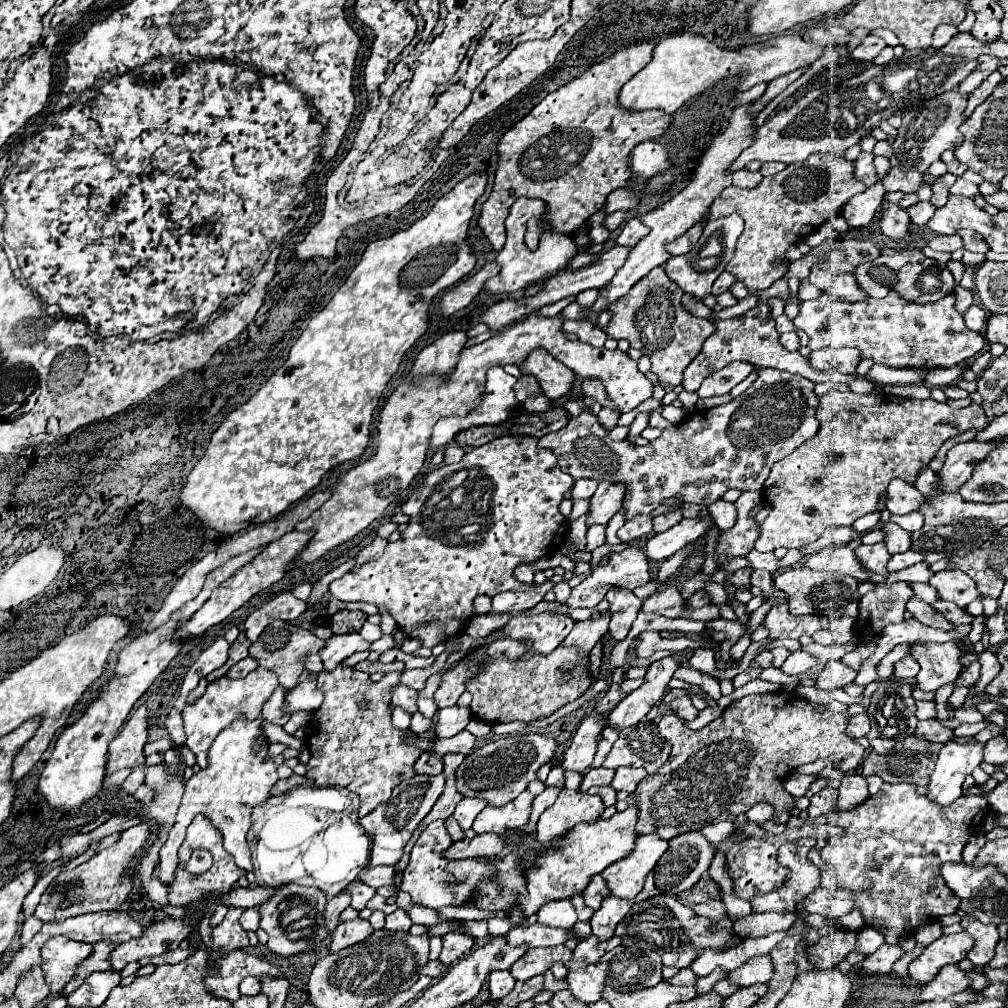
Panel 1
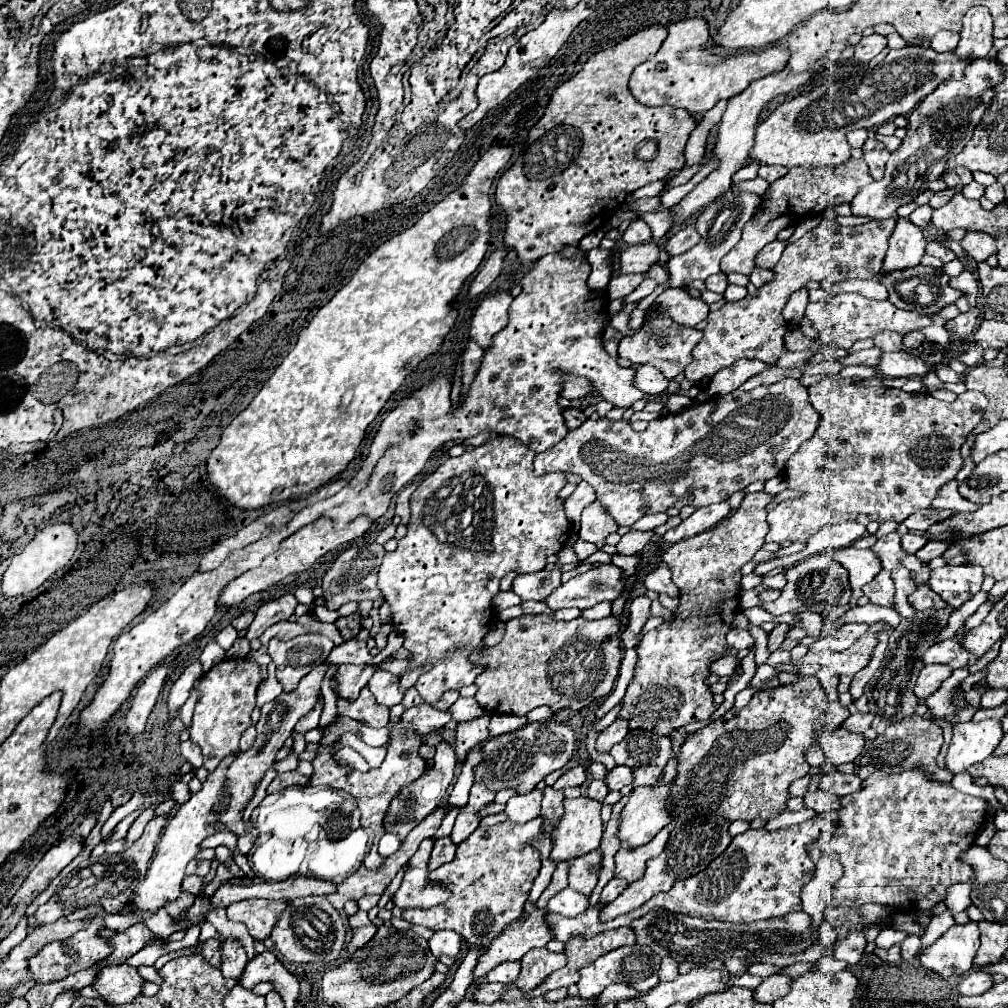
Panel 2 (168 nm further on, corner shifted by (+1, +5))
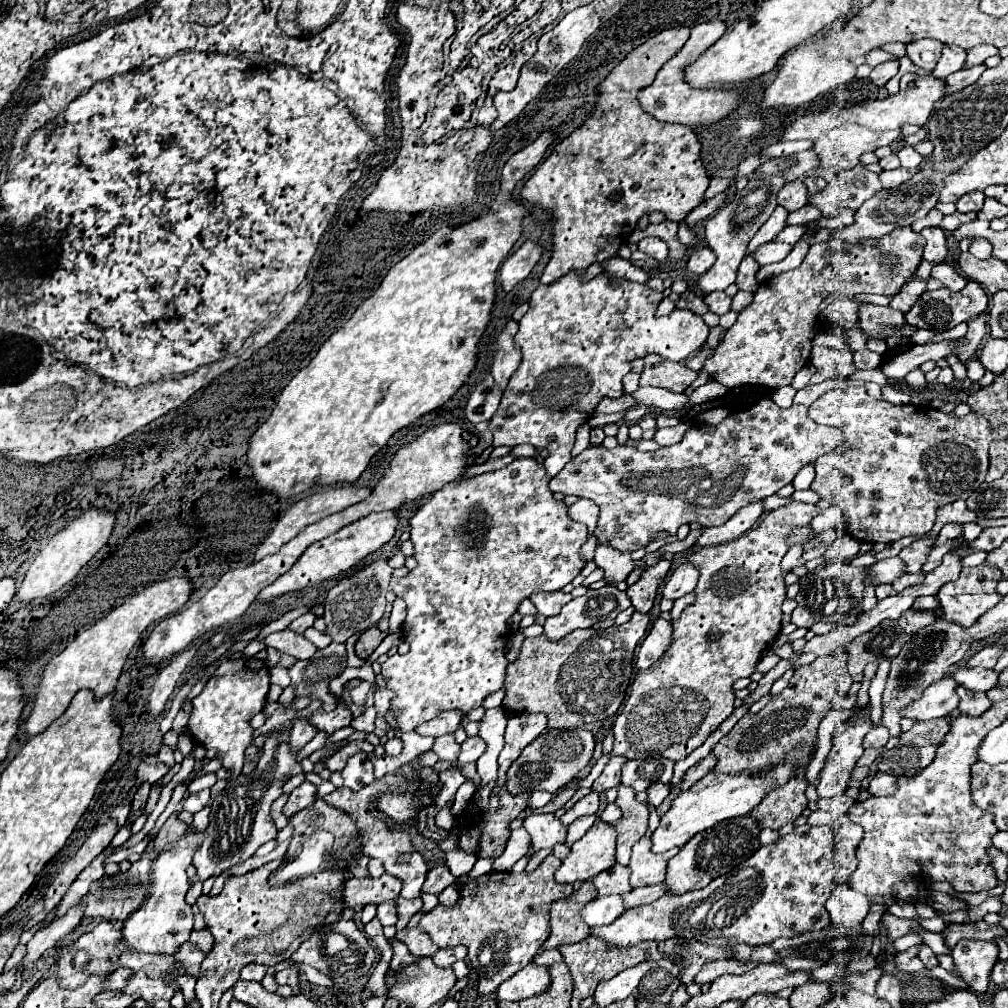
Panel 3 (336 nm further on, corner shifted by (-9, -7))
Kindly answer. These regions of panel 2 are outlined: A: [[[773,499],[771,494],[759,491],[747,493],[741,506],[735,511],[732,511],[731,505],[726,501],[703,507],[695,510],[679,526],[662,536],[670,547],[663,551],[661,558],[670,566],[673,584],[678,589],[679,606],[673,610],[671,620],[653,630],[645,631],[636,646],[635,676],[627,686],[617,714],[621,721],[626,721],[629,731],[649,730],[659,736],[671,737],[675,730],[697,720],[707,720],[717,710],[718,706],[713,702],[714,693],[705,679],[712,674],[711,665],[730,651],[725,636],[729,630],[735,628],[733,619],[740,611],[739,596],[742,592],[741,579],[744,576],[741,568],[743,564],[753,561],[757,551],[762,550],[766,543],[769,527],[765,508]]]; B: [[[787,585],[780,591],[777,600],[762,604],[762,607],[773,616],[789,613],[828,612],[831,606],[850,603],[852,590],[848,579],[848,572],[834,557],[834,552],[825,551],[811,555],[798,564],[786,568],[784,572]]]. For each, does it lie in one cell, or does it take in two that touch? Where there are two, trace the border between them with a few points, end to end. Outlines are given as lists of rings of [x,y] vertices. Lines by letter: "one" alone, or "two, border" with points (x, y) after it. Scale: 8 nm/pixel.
A: two, border (732, 511), (714, 526), (691, 537), (680, 539), (670, 545)
B: one

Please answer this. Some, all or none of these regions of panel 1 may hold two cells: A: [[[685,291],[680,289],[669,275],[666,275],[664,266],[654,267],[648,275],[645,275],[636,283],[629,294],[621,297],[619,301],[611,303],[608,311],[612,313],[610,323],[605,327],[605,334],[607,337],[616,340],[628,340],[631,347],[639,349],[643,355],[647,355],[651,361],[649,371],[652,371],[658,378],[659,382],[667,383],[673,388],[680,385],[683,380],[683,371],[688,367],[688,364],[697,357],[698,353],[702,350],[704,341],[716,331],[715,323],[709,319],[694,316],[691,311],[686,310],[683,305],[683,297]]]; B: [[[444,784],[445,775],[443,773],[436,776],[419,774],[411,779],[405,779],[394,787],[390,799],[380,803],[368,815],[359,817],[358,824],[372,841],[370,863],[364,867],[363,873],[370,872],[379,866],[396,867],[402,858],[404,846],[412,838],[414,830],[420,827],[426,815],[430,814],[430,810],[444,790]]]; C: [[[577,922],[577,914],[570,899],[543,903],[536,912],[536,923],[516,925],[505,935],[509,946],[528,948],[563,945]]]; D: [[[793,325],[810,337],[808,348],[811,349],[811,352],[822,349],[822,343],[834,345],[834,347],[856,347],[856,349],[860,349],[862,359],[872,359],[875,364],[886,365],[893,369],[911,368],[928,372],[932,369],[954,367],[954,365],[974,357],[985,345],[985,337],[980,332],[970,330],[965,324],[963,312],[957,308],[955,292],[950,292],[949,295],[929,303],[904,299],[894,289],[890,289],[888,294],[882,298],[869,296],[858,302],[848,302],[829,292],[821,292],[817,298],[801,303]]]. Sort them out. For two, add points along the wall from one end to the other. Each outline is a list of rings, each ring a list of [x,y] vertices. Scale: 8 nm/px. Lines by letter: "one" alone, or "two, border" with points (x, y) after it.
A: one
B: one
C: two, border (536, 923), (564, 928), (569, 931)
D: one

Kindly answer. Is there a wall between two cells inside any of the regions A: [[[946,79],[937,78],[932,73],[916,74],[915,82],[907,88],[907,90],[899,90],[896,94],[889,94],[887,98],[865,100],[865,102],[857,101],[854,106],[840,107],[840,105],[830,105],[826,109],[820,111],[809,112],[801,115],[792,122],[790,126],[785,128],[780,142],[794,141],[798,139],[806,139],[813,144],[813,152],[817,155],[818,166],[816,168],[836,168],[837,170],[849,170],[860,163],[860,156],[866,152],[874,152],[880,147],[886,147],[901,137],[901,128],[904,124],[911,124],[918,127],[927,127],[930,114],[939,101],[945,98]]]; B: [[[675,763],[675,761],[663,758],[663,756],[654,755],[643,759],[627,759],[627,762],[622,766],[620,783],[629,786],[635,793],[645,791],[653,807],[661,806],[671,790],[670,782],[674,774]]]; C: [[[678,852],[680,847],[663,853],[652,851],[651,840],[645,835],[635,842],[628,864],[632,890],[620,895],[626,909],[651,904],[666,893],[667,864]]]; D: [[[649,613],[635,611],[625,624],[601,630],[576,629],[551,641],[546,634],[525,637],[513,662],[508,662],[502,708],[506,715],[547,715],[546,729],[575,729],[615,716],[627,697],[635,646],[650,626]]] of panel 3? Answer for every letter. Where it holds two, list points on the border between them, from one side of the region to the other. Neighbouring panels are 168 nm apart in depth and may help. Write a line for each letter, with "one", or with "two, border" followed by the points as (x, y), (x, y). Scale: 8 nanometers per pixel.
A: one
B: two, border (669, 783), (655, 781), (643, 790)
C: two, border (663, 882), (660, 881), (651, 885), (632, 888)
D: one

